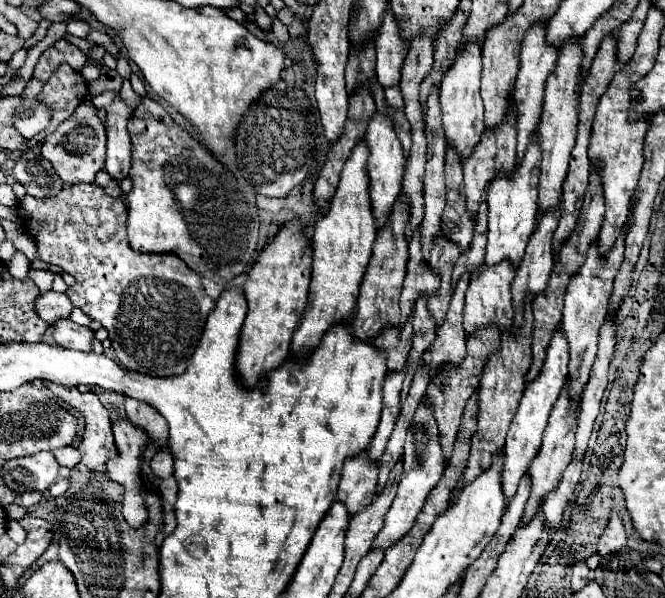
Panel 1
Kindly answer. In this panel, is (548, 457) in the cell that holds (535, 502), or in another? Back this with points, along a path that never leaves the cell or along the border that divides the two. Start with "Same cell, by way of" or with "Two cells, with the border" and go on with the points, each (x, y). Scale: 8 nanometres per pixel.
Same cell, by way of (540, 480)

